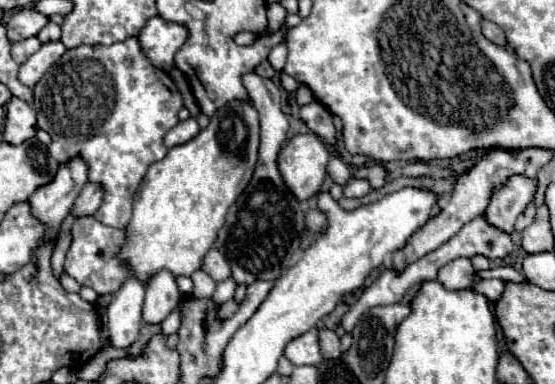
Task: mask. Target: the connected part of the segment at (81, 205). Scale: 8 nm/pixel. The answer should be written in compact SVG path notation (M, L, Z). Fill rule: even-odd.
M86 184L80 192L80 196L74 202L74 216L88 216L94 214L102 204L102 184Z

